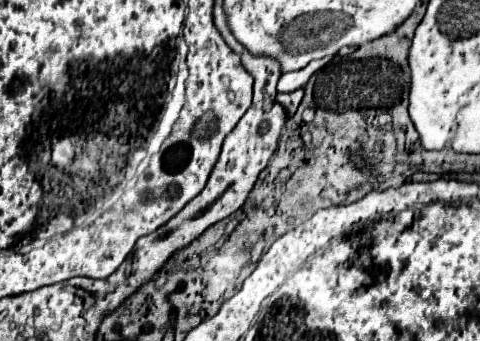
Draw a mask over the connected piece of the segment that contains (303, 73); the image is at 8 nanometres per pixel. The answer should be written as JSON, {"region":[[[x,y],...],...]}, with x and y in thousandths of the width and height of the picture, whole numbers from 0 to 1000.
{"region":[[[681,164],[667,176],[652,176],[629,205],[617,205],[617,211],[592,211],[579,235],[577,267],[585,273],[608,270],[608,264],[621,264],[621,258],[633,258],[646,235],[646,223],[654,211],[663,211],[675,199],[675,188],[685,188],[698,164]]]}

